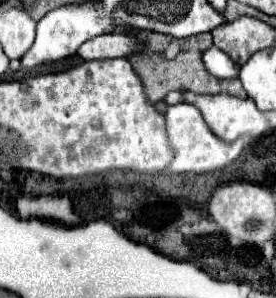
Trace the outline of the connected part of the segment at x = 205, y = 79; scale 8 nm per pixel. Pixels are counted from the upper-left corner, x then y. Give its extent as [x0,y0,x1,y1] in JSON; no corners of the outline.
[128,29,246,103]

